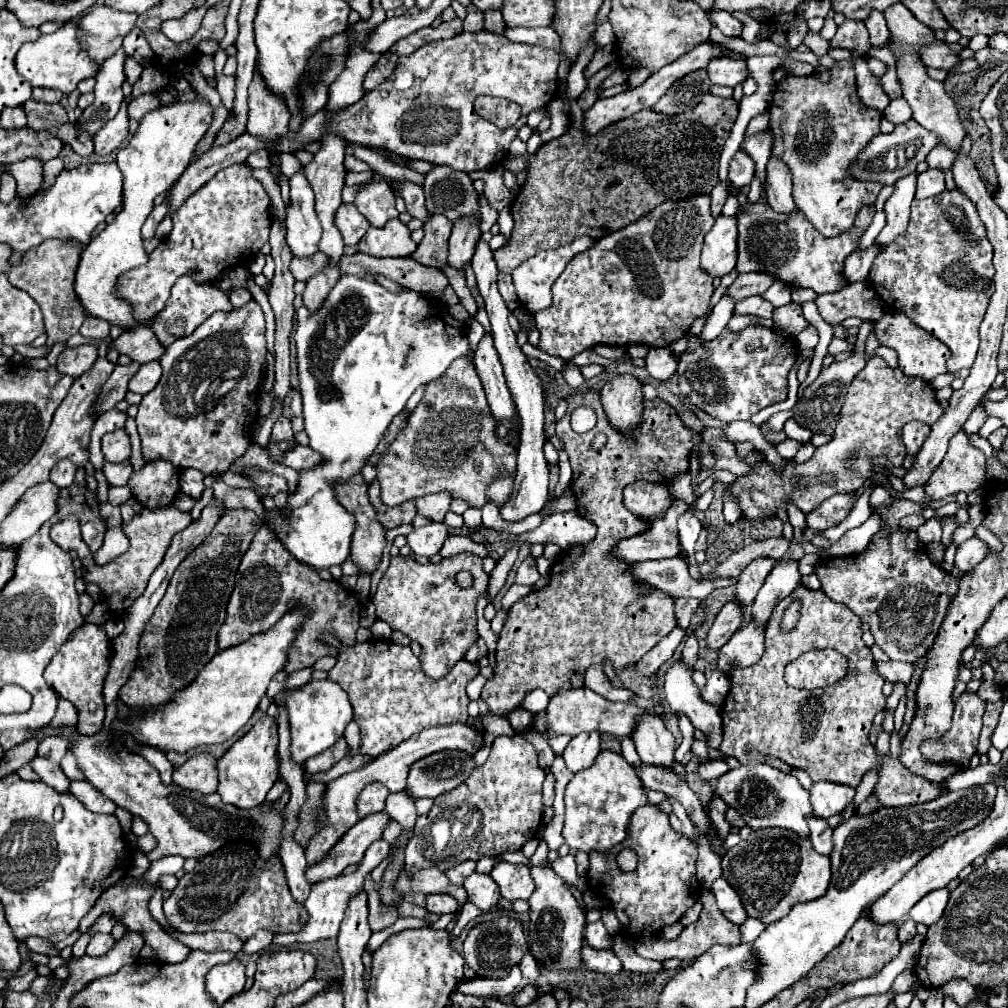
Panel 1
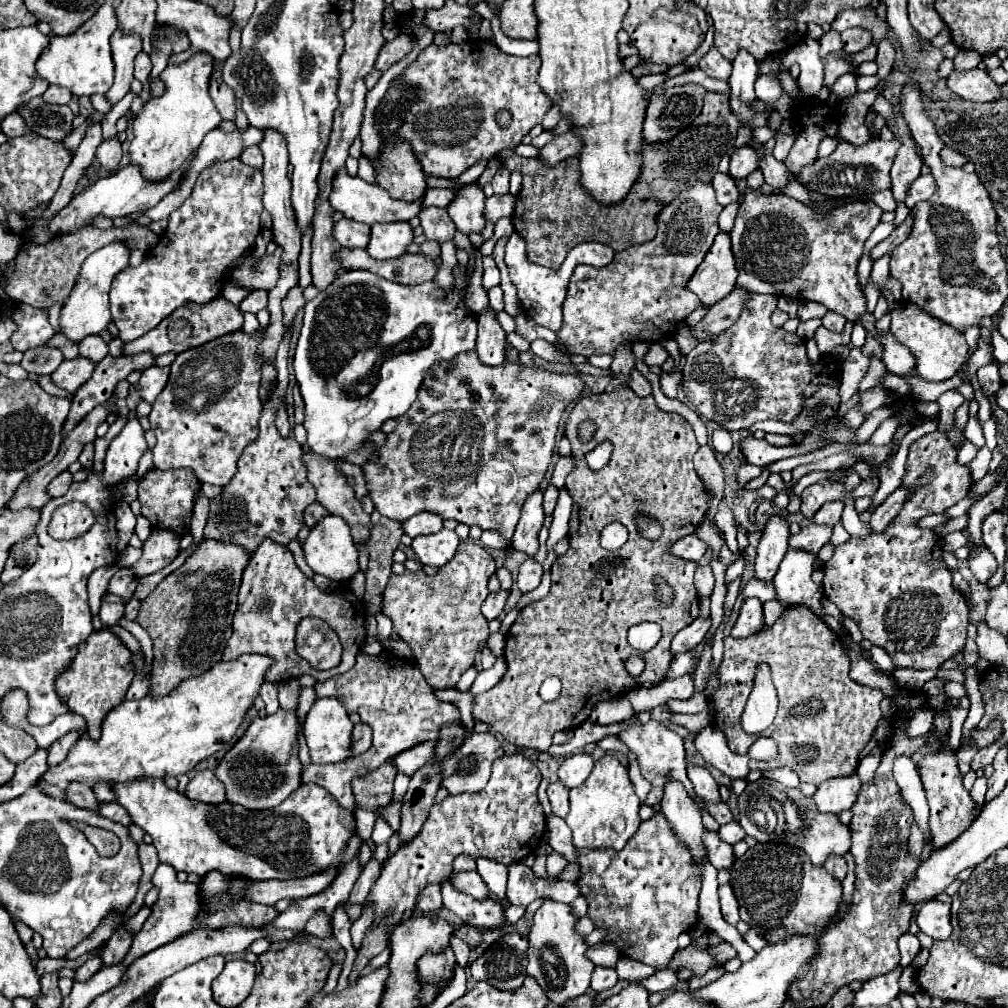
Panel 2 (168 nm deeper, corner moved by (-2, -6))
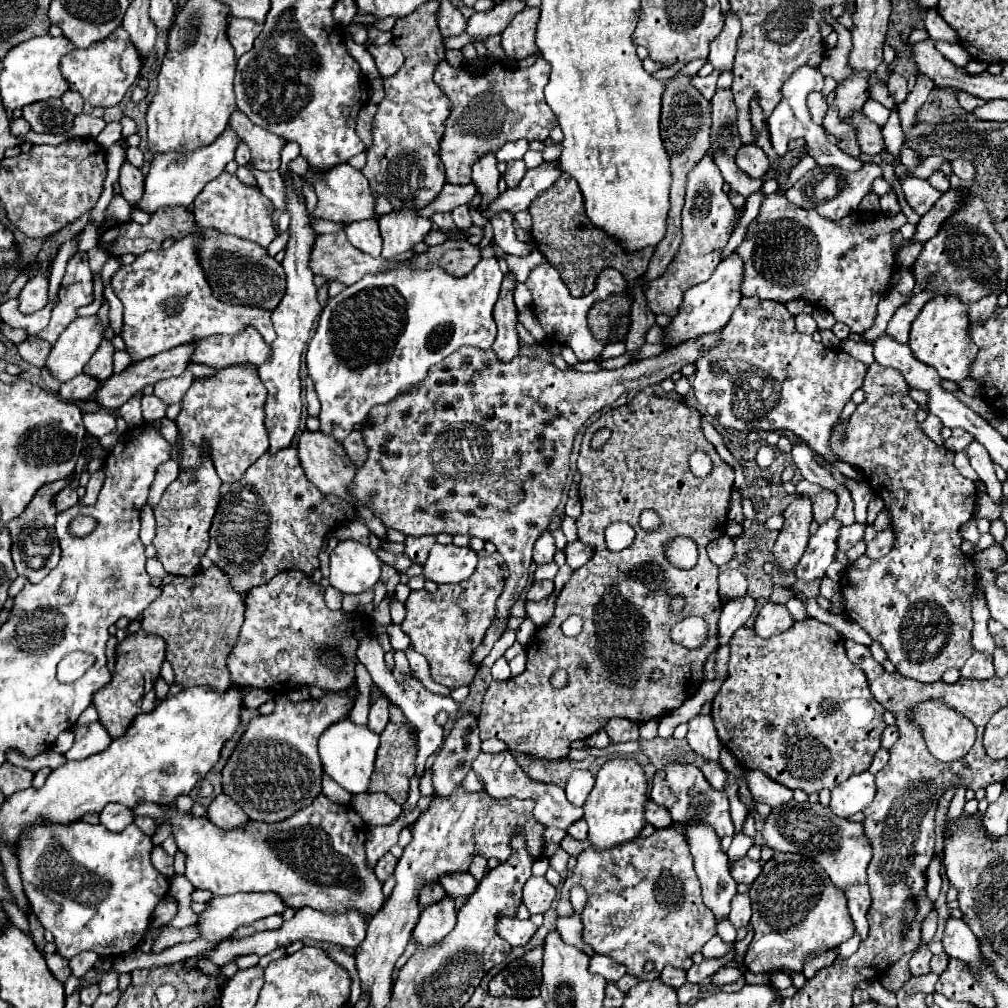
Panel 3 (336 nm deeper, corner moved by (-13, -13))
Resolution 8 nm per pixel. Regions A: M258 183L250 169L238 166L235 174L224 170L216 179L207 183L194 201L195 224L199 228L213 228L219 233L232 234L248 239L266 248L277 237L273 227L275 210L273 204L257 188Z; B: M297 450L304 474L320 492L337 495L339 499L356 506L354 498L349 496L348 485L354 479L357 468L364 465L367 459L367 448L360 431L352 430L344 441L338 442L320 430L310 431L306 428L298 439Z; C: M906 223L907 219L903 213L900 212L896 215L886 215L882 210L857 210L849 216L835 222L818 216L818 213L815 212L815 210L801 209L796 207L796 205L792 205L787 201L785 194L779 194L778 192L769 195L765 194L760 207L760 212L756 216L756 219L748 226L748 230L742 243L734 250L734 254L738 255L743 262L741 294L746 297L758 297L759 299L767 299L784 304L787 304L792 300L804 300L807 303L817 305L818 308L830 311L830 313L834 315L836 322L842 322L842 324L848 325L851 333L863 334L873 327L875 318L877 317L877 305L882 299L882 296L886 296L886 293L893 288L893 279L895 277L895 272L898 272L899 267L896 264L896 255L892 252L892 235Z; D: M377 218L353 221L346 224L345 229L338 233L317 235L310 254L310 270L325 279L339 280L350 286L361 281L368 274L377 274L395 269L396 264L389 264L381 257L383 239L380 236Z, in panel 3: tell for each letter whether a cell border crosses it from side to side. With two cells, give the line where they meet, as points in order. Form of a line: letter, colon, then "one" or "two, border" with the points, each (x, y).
A: two, border (235, 173), (242, 182), (256, 187)
B: two, border (341, 442), (345, 453), (356, 468)
C: one
D: two, border (344, 230), (346, 237), (354, 246), (372, 257), (380, 257)

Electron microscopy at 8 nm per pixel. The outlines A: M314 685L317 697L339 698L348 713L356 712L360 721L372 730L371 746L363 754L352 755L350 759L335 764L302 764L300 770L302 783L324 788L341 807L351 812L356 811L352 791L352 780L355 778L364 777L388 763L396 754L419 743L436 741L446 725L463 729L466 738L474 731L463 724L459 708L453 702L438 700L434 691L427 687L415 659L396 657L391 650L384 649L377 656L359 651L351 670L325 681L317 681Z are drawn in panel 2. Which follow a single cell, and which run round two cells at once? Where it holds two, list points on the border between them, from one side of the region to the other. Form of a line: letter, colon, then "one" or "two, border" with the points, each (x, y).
A: one

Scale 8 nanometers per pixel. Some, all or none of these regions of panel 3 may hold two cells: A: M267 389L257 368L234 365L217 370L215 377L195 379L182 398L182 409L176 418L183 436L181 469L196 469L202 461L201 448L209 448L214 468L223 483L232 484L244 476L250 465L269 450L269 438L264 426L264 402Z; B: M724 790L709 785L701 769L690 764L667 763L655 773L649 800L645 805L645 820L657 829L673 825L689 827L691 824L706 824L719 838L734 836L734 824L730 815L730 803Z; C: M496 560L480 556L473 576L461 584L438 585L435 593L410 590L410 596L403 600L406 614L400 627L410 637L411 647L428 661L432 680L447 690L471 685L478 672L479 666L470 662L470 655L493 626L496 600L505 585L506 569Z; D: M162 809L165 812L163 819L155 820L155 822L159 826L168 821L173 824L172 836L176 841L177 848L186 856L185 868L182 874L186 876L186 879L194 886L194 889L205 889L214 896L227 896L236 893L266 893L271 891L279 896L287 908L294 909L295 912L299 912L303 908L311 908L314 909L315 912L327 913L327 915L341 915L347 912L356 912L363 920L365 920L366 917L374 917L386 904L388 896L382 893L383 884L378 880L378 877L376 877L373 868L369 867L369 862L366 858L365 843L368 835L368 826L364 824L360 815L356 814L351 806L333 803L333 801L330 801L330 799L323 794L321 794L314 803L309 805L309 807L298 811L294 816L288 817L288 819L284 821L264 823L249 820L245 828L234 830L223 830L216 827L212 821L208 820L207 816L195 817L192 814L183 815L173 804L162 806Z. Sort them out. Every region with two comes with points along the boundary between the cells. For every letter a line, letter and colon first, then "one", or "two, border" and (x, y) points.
A: one
B: two, border (649, 798), (655, 803), (660, 804), (669, 813), (670, 819), (674, 824)
C: one
D: one

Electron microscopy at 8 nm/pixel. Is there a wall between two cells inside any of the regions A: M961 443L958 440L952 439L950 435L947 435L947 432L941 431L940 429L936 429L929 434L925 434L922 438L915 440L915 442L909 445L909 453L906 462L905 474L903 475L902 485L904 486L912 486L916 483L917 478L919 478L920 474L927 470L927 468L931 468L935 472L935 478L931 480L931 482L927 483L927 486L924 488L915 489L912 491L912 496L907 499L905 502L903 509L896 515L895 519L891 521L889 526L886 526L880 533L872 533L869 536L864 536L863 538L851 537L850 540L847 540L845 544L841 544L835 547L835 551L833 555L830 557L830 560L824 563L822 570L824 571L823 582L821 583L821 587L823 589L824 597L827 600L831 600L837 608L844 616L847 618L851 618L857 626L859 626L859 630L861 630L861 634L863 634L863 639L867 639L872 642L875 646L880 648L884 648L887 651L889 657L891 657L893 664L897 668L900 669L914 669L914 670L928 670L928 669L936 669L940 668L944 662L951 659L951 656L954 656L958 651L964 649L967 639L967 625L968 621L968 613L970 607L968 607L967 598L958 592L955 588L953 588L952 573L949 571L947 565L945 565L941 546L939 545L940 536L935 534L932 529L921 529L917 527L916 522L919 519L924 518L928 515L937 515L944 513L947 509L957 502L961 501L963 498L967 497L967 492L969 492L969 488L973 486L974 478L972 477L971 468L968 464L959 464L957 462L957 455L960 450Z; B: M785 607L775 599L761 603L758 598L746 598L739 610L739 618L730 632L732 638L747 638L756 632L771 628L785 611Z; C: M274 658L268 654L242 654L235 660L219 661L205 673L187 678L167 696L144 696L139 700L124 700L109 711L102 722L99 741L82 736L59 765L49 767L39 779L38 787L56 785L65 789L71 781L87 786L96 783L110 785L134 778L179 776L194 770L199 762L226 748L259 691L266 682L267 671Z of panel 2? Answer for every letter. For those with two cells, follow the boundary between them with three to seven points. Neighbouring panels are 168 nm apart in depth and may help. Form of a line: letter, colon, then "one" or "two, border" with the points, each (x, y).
A: one
B: two, border (762, 603), (762, 626), (760, 630)
C: one

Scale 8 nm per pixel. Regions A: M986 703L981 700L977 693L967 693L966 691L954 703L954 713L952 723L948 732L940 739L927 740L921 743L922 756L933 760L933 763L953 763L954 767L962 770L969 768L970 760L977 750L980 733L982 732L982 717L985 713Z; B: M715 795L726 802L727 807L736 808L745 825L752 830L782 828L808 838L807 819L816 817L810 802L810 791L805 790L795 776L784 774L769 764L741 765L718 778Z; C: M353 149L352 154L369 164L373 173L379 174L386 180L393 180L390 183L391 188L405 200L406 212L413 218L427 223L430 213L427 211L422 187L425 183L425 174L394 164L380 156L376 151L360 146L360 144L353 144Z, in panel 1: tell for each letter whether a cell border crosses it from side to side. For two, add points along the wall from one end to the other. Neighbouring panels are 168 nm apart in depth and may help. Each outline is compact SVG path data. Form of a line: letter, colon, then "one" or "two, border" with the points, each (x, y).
A: one
B: one
C: two, border (393, 180), (406, 179), (421, 185)

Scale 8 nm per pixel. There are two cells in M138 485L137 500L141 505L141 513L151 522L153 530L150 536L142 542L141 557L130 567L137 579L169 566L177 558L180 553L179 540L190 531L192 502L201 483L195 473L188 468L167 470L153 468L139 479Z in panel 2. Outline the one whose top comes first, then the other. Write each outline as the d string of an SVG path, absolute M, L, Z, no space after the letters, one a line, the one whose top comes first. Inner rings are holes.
M153 468L139 479L137 500L141 505L142 515L151 522L153 529L173 530L180 536L190 531L192 502L201 483L195 473L188 468L158 470Z
M153 529L150 536L143 541L141 557L130 567L135 578L149 576L169 566L177 558L182 536L173 530Z

